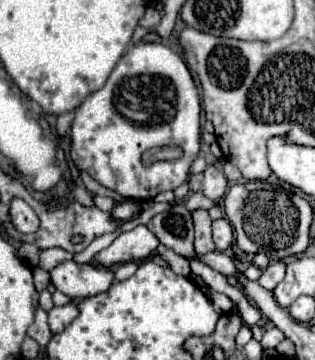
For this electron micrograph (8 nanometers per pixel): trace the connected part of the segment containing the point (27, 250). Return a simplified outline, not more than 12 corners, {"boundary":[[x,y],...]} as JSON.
{"boundary":[[21,244],[19,258],[29,266],[37,266],[39,248]]}

